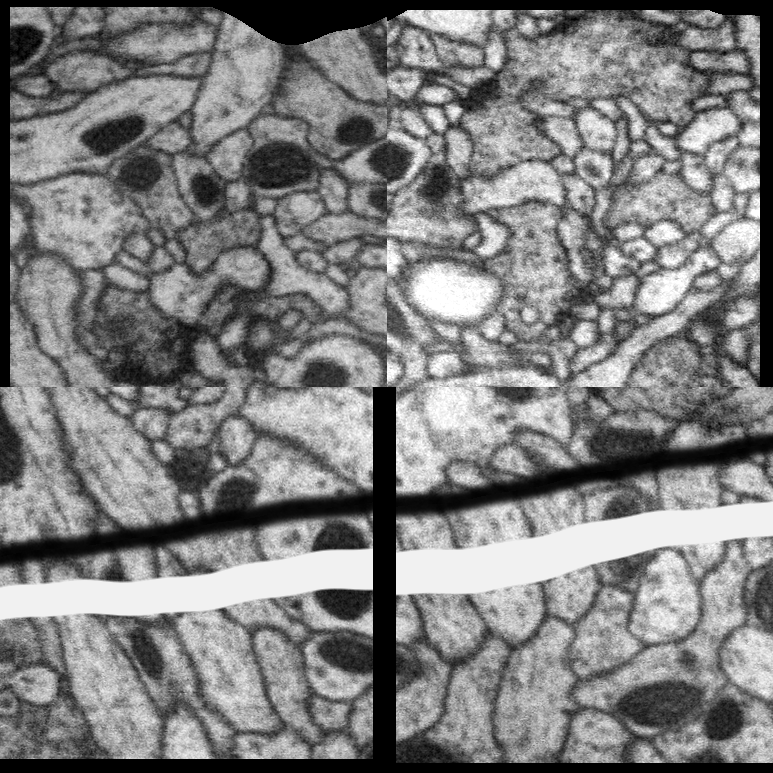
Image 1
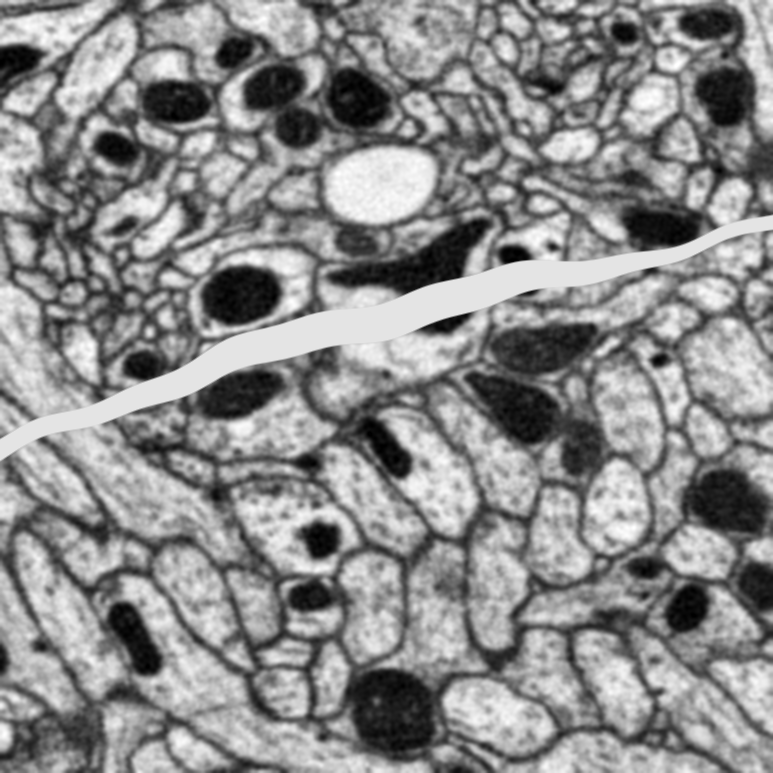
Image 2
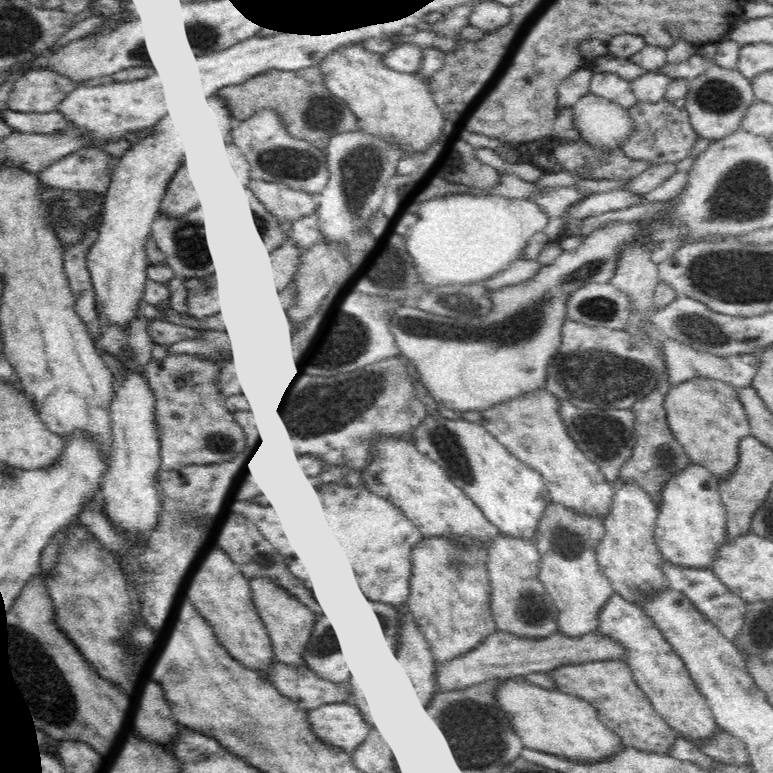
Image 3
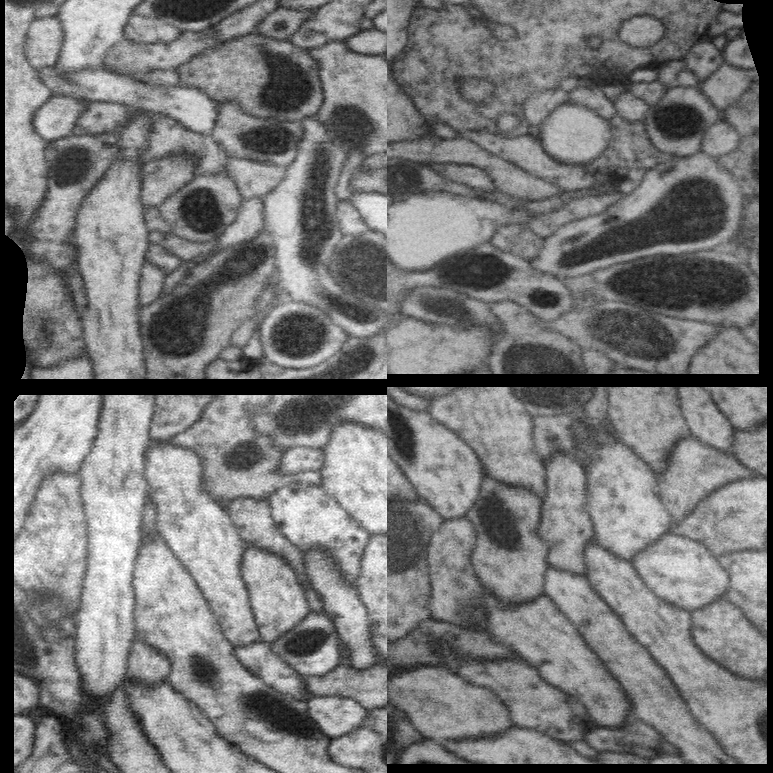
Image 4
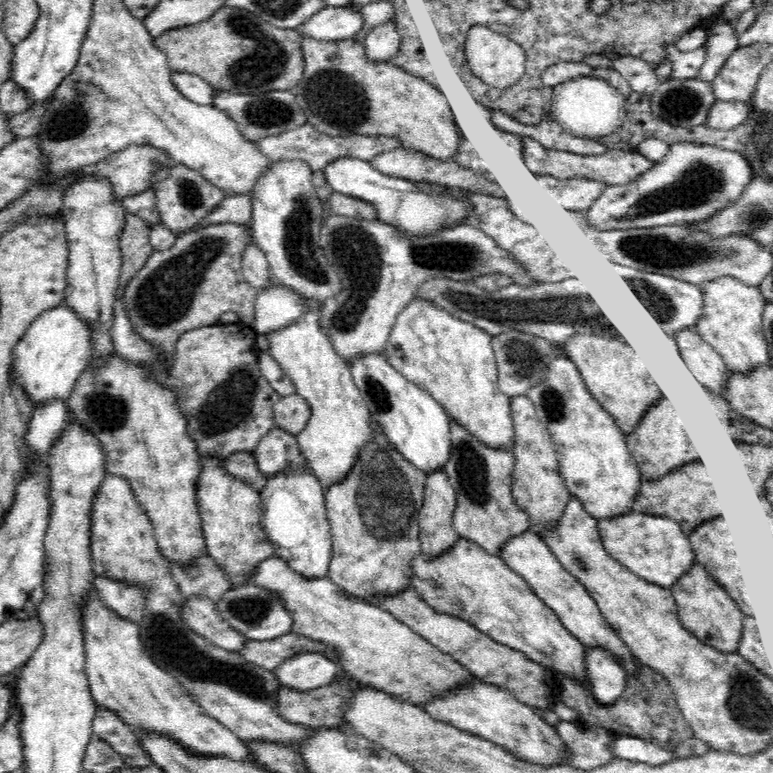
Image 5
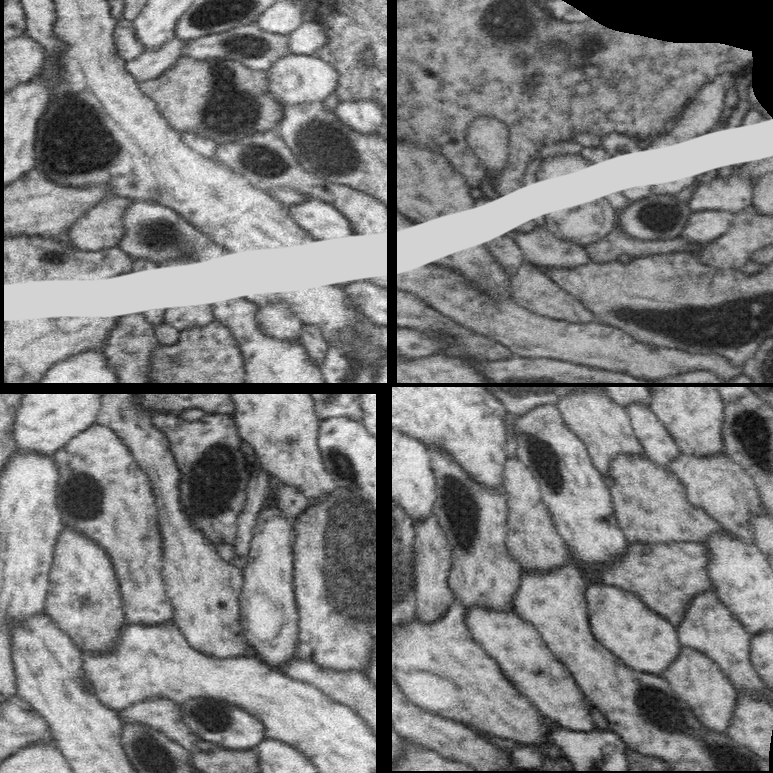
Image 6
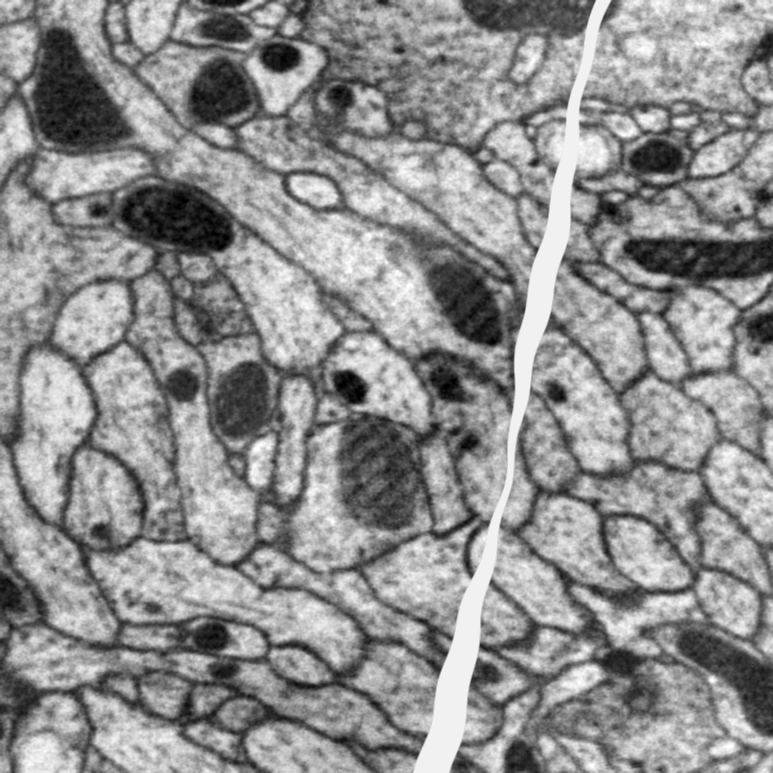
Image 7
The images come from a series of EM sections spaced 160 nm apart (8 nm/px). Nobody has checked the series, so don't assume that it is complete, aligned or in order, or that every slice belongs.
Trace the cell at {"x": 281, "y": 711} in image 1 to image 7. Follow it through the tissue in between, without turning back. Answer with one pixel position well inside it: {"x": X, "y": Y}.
{"x": 220, "y": 514}

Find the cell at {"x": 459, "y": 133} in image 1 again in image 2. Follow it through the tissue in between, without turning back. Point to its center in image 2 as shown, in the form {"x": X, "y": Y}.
{"x": 371, "y": 49}

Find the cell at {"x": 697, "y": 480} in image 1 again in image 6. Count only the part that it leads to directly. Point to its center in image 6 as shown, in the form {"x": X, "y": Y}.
{"x": 600, "y": 422}

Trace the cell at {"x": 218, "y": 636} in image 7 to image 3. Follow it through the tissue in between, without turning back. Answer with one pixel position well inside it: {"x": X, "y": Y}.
{"x": 332, "y": 653}

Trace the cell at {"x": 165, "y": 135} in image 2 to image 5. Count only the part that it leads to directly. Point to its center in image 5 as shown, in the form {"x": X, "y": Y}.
{"x": 306, "y": 144}

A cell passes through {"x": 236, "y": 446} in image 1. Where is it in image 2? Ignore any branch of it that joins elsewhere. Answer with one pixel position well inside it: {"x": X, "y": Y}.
{"x": 256, "y": 288}

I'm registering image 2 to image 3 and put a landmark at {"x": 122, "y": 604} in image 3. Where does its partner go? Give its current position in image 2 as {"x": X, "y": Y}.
{"x": 50, "y": 550}

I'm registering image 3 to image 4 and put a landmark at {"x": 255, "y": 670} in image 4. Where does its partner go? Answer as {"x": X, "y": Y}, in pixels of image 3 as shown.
{"x": 260, "y": 678}

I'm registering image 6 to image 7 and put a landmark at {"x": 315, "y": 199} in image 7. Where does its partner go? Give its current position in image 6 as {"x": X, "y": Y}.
{"x": 304, "y": 219}

